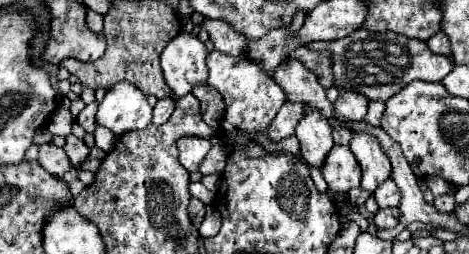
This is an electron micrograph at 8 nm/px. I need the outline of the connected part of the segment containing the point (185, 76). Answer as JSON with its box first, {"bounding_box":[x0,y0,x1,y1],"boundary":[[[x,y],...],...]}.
{"bounding_box":[162,32,206,98],"boundary":[[[180,32],[162,52],[162,70],[166,84],[176,98],[192,92],[194,86],[206,84],[206,44],[196,38],[196,34]]]}

